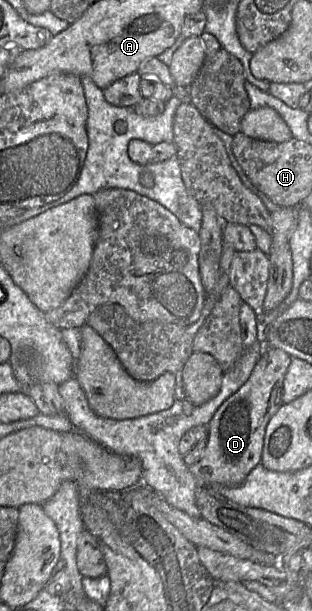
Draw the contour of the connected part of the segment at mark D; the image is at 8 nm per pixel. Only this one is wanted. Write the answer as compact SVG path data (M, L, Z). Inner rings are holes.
M268 348L257 360L248 380L217 409L208 423L208 442L202 458L188 466L199 485L236 486L244 482L250 471L260 464L265 430L272 416L283 405L284 377L291 362L291 356L279 348Z

